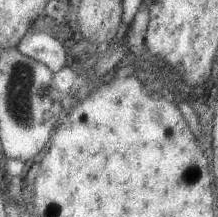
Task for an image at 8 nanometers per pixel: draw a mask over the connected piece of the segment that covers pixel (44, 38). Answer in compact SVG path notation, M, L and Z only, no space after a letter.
M32 28L22 38L17 47L22 54L28 55L30 58L34 58L34 60L44 62L53 72L58 72L66 66L68 54L66 54L64 44L56 36L46 32L46 30L34 30Z

